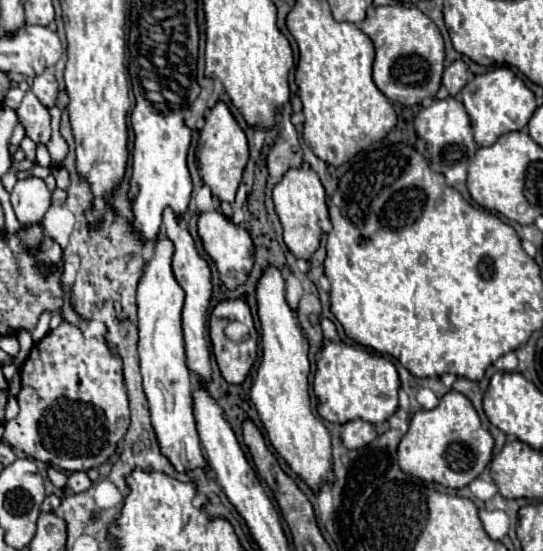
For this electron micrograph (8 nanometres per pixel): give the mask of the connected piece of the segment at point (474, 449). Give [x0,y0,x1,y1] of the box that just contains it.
[398,391,494,489]

